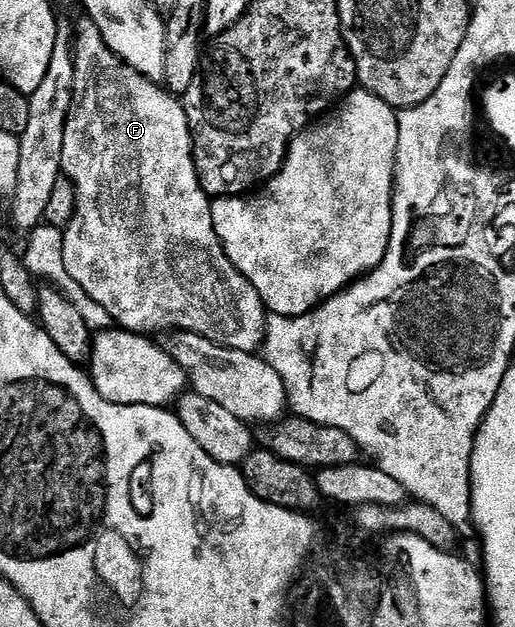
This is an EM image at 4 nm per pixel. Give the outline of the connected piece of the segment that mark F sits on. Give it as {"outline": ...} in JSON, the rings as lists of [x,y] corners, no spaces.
{"outline":[[[82,17],[75,23],[75,81],[73,82],[73,104],[67,117],[67,125],[63,133],[63,165],[64,178],[73,182],[77,189],[77,208],[75,217],[64,228],[65,241],[63,243],[63,259],[67,264],[67,273],[79,281],[83,293],[87,293],[90,304],[102,307],[116,326],[122,331],[131,331],[135,335],[156,336],[156,331],[176,333],[190,331],[196,335],[207,337],[221,347],[230,347],[236,351],[262,350],[265,341],[265,325],[267,322],[267,308],[259,293],[235,269],[235,265],[225,256],[223,245],[213,228],[210,196],[201,188],[201,179],[197,176],[197,162],[193,160],[193,134],[189,128],[189,118],[185,112],[186,104],[180,98],[174,97],[158,85],[154,80],[143,77],[135,69],[131,69],[105,44],[99,29],[88,17]]]}

